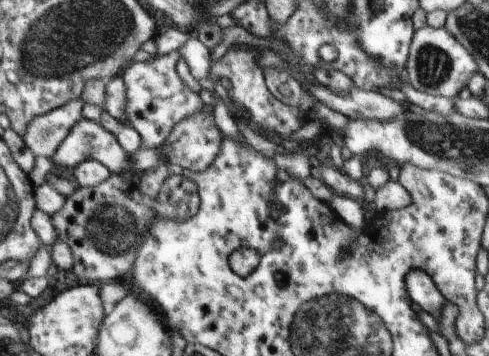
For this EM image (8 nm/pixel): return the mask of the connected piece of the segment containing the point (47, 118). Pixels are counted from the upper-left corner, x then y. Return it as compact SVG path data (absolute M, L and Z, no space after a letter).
M84 99L70 101L68 105L42 117L36 117L30 123L23 139L37 158L42 155L53 158L60 151L62 143L68 139L72 129L84 119L82 111L85 104Z

